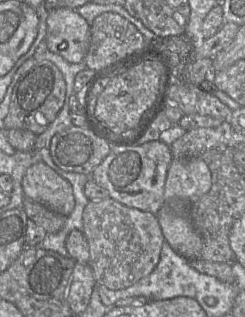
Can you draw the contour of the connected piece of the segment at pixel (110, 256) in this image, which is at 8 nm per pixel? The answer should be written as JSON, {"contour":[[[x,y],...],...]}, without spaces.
{"contour":[[[111,197],[88,202],[83,211],[82,232],[88,242],[89,265],[96,284],[112,290],[130,287],[149,275],[166,241],[156,214],[128,207]]]}

